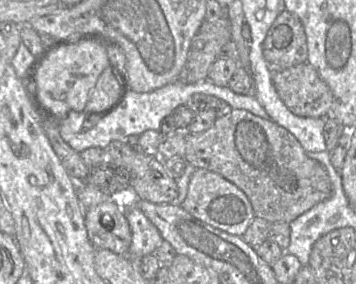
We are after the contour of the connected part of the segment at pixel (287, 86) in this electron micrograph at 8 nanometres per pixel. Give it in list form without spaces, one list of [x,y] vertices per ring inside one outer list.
[[[309,62],[272,72],[273,85],[283,103],[300,117],[328,118],[333,94]]]

